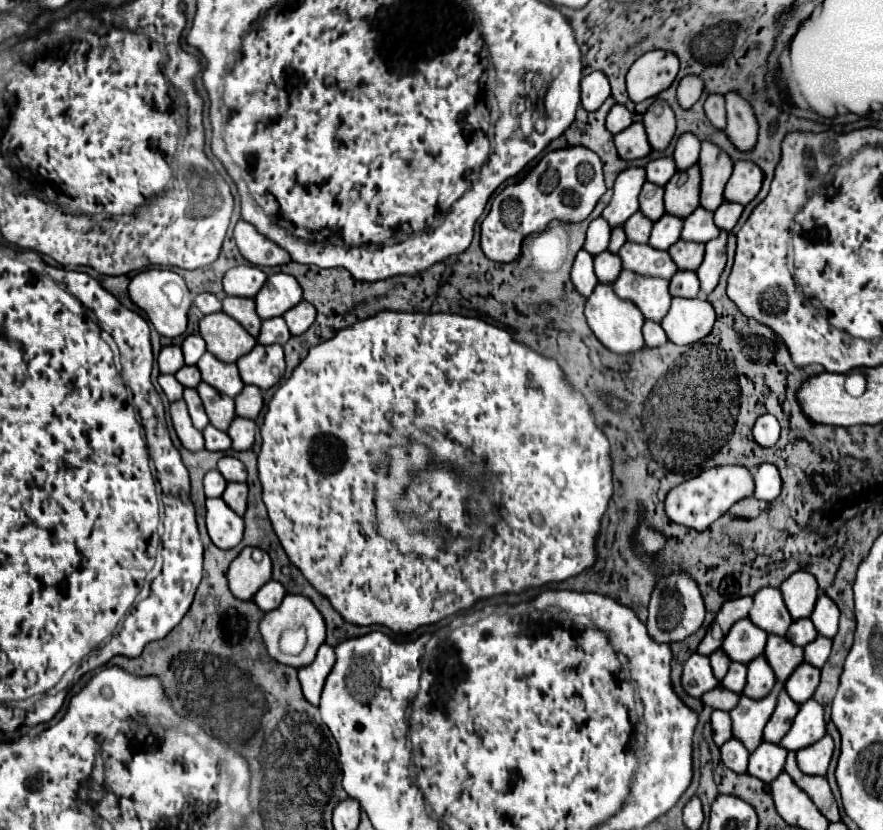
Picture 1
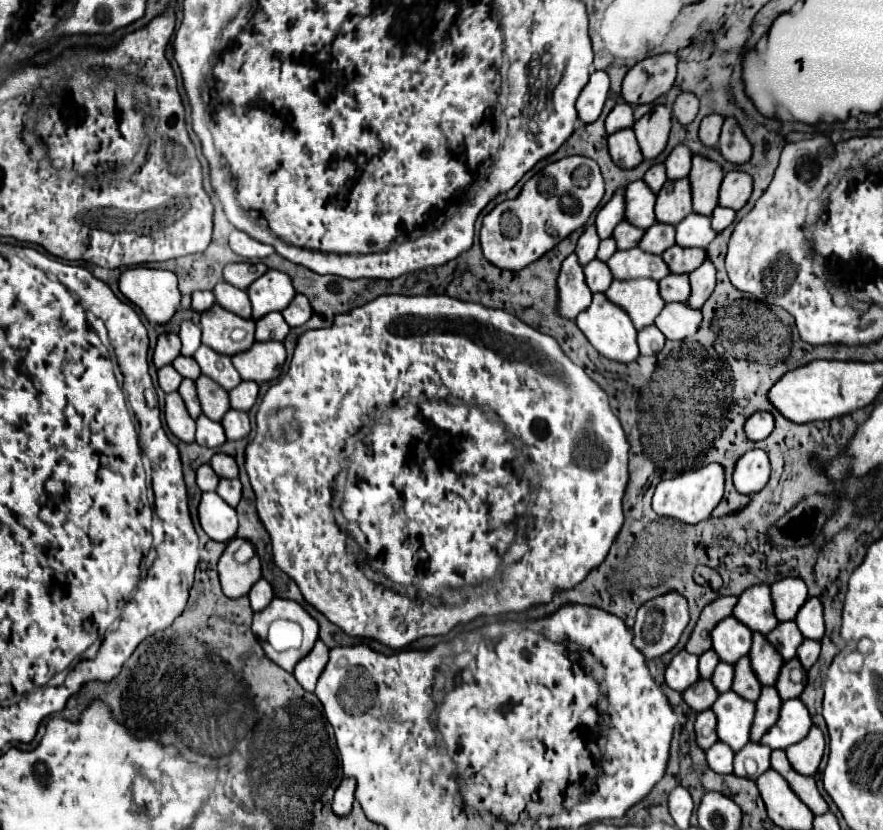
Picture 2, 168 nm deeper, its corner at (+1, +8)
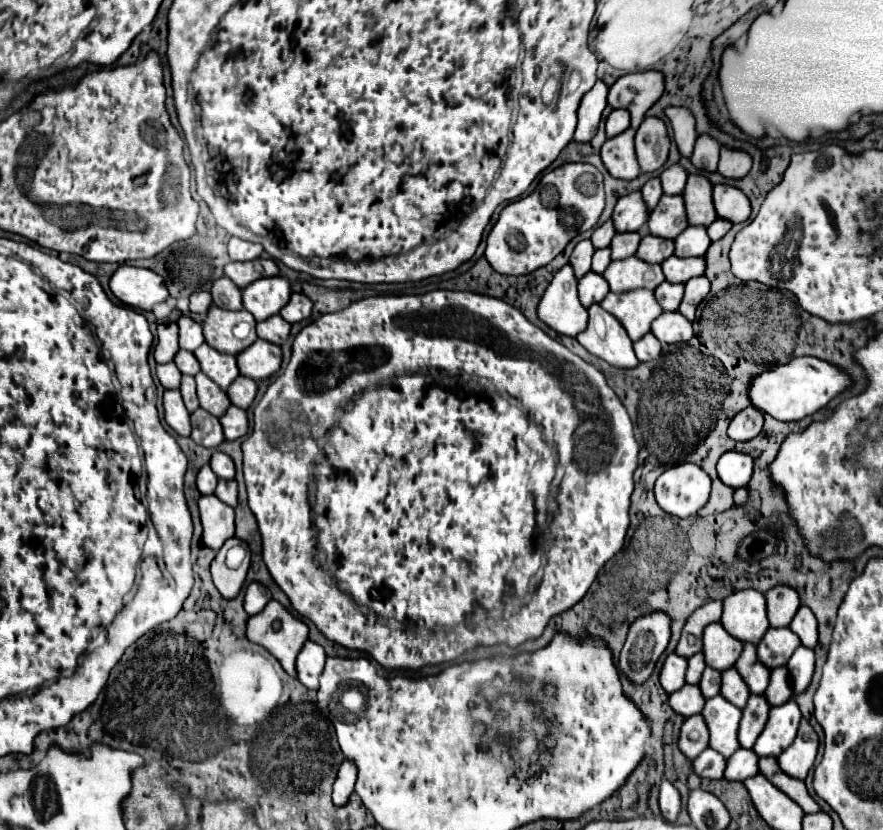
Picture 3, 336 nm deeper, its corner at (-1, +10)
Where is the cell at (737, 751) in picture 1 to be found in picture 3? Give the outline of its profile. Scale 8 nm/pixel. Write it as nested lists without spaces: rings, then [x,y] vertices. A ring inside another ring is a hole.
[[[707,748],[691,764],[693,764],[693,770],[697,776],[703,776],[707,780],[719,780],[719,778],[723,778],[727,760],[723,756],[719,756],[719,752]]]

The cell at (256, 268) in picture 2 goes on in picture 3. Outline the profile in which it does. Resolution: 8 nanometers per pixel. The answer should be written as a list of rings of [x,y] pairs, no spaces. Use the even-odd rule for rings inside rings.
[[[249,260],[249,262],[229,262],[225,266],[225,276],[229,276],[239,288],[249,286],[251,282],[267,276],[277,276],[279,268],[273,260]]]

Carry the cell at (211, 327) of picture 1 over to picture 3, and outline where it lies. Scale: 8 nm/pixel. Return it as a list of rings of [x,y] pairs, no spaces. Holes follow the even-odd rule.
[[[211,306],[203,320],[205,342],[223,354],[237,356],[257,340],[255,318],[247,310],[225,310]]]

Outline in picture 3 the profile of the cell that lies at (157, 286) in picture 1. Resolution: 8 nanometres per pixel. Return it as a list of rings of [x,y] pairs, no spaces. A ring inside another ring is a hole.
[[[119,266],[109,280],[109,288],[123,304],[139,310],[151,310],[169,296],[161,276],[133,266]]]

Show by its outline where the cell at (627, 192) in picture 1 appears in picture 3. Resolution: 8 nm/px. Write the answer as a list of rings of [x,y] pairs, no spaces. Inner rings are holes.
[[[607,220],[603,226],[599,226],[599,228],[593,232],[593,236],[591,236],[591,242],[593,242],[595,250],[599,250],[599,248],[609,248],[609,244],[611,244],[613,236],[615,236],[613,222],[611,222],[611,220]]]

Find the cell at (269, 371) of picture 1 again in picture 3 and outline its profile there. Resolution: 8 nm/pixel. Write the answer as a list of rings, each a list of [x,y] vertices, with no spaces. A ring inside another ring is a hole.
[[[257,338],[251,348],[237,356],[237,364],[243,376],[253,380],[265,380],[255,376],[273,376],[281,368],[281,348]]]

